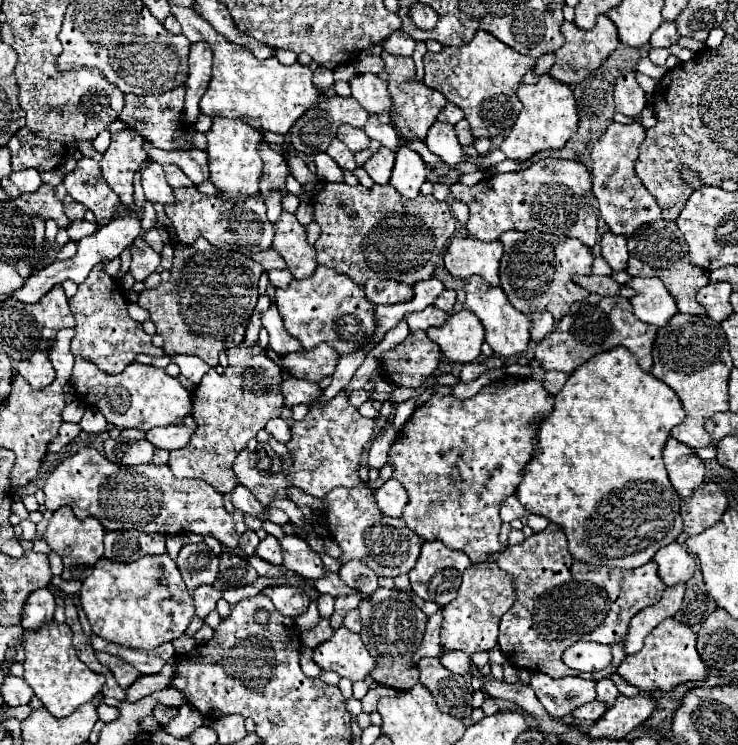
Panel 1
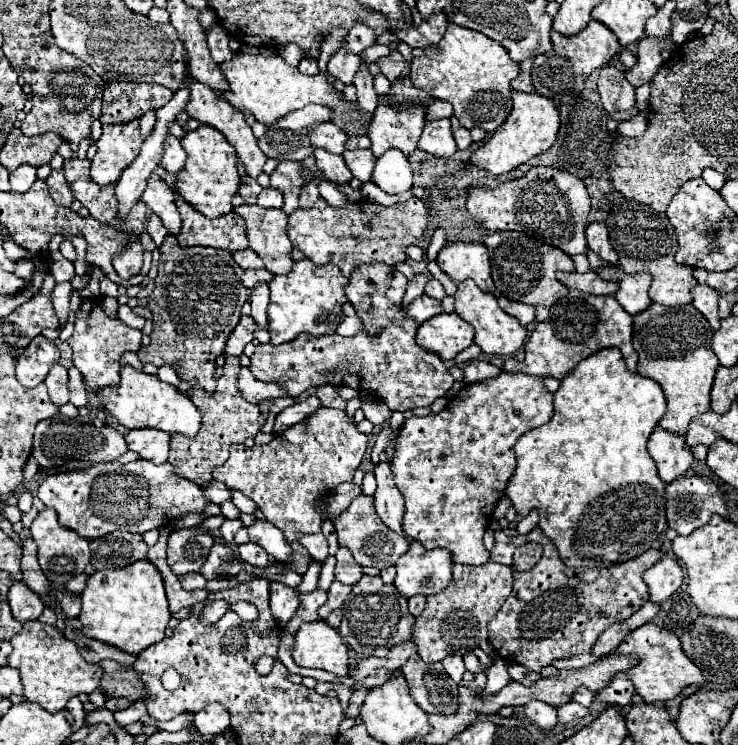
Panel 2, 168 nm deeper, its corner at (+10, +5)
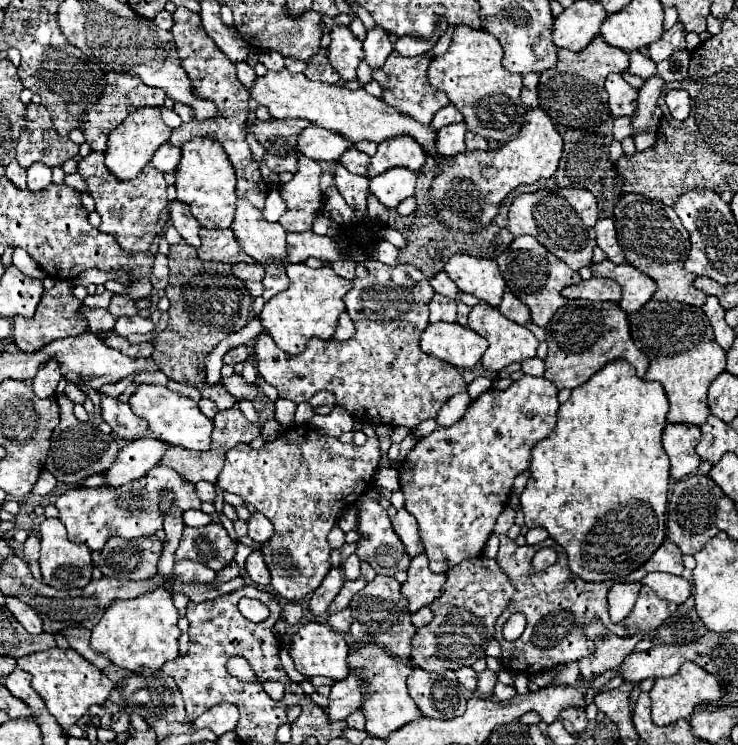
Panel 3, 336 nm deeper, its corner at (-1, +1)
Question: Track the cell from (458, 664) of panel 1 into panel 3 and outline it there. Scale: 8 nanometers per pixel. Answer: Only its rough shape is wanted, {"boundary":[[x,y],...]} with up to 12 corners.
{"boundary":[[471,667],[459,669],[457,679],[465,689],[475,691],[477,673]]}

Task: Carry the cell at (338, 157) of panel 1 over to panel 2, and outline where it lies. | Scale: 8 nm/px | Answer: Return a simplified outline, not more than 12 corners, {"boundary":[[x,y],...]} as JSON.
{"boundary":[[316,149],[318,171],[328,181],[346,185],[352,173],[342,155]]}

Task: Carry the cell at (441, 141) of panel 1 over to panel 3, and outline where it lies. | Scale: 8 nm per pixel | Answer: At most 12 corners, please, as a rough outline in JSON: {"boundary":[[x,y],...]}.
{"boundary":[[463,123],[437,131],[435,149],[441,157],[465,151]]}

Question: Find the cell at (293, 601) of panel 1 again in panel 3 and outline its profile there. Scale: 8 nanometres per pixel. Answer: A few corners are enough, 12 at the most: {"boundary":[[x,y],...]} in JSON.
{"boundary":[[289,601],[283,607],[283,619],[297,625],[303,619],[303,607]]}

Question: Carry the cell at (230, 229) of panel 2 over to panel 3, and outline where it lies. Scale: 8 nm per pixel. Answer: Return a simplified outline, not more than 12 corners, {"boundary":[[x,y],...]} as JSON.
{"boundary":[[199,229],[203,261],[253,263],[233,229]]}

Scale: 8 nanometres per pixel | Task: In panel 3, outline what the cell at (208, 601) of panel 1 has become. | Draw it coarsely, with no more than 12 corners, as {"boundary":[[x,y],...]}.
{"boundary":[[177,561],[173,571],[183,583],[211,583],[213,569]]}

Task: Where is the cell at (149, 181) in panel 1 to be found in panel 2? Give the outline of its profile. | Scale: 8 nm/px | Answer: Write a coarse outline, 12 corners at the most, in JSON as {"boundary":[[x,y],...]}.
{"boundary":[[150,175],[142,201],[156,213],[170,235],[178,235],[182,219],[174,191]]}

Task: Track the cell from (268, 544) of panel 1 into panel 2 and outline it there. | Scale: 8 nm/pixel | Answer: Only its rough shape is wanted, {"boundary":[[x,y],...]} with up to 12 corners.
{"boundary":[[252,541],[238,547],[238,555],[252,567],[268,565],[266,551]]}

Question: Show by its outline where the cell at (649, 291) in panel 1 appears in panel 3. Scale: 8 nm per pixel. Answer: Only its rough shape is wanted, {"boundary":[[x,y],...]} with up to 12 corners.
{"boundary":[[605,259],[595,277],[621,285],[619,305],[625,313],[641,309],[657,283],[629,263]]}

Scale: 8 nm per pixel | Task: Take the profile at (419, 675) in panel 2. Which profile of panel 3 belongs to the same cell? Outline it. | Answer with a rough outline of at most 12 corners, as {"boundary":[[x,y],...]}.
{"boundary":[[413,667],[407,687],[433,719],[463,715],[469,697],[455,671]]}

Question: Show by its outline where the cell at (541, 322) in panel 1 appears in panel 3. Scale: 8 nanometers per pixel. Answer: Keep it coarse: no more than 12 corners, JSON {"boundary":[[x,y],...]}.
{"boundary":[[505,293],[499,311],[521,325],[531,323],[531,311],[513,293]]}

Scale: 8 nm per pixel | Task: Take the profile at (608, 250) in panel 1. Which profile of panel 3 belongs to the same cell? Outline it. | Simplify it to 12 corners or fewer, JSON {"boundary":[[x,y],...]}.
{"boundary":[[611,219],[595,225],[597,245],[607,259],[623,265],[627,259],[617,243],[617,231]]}

